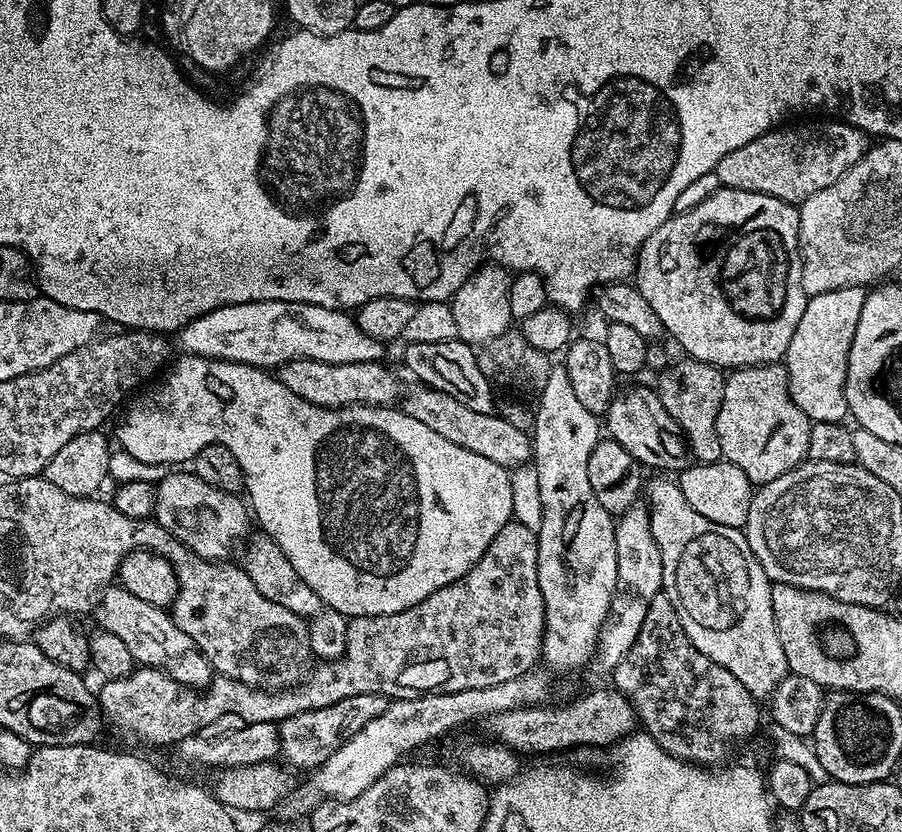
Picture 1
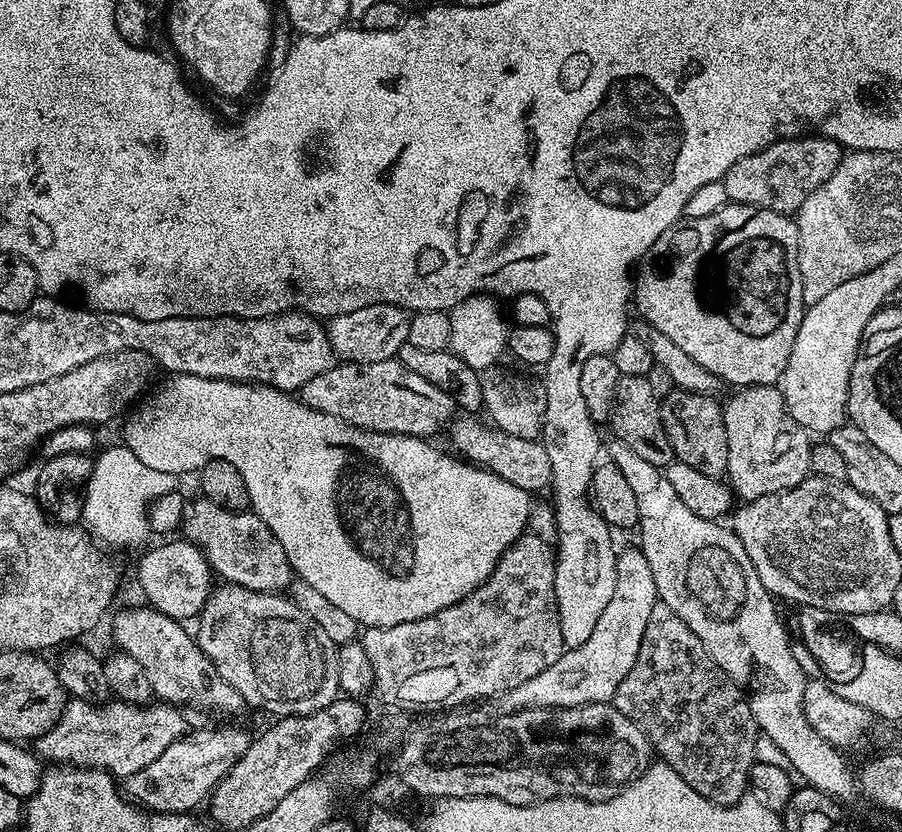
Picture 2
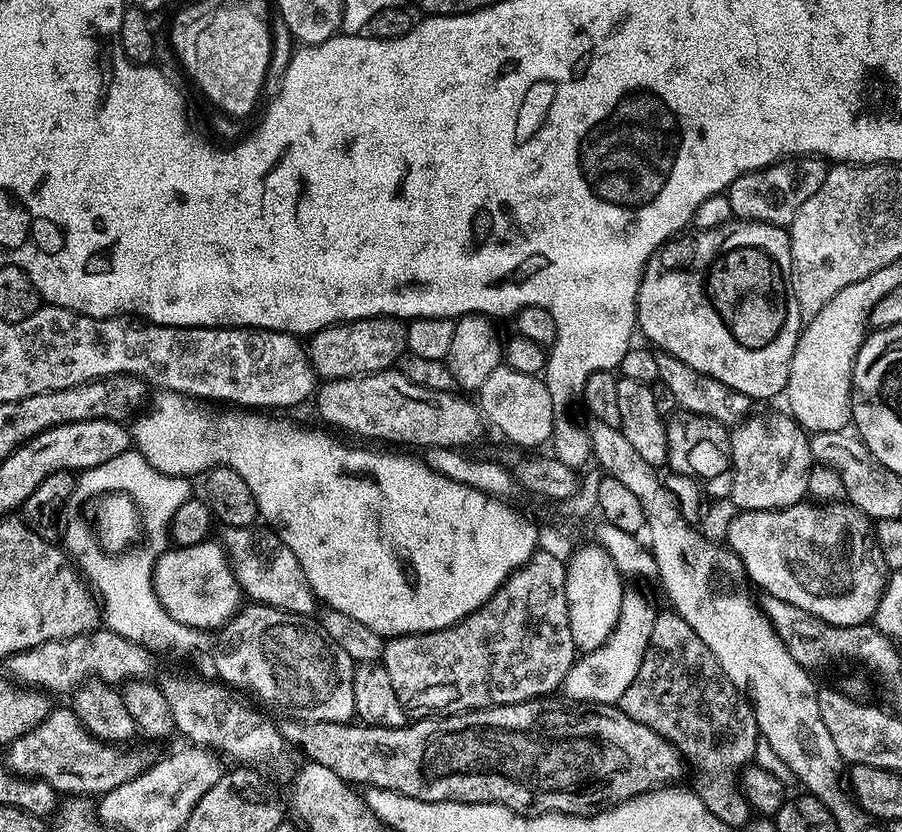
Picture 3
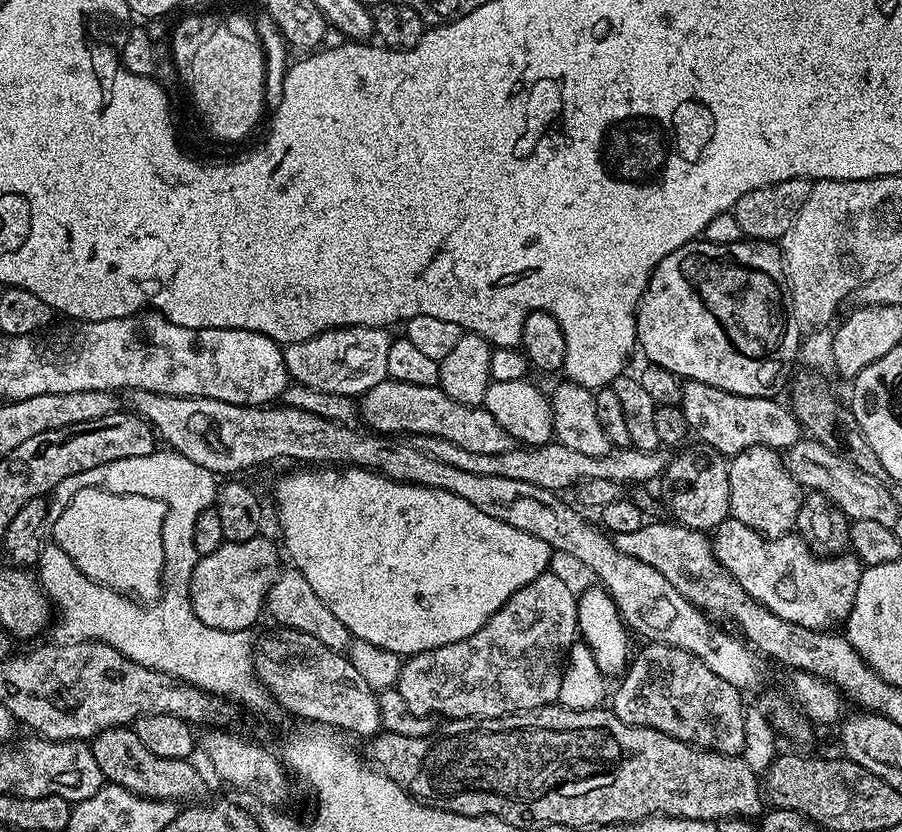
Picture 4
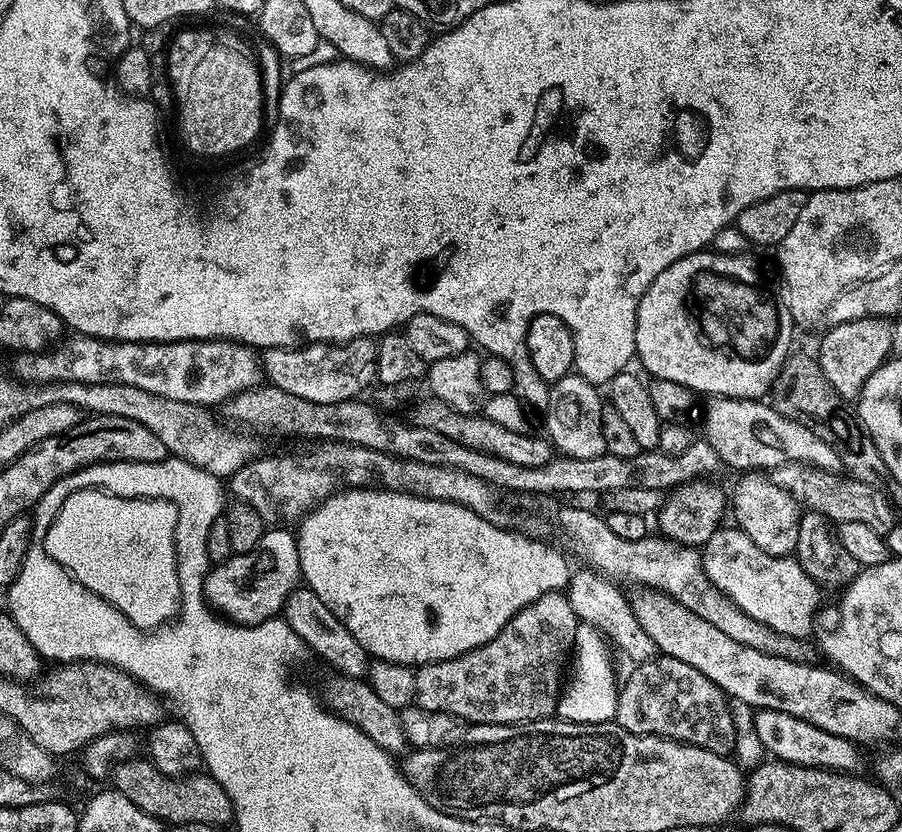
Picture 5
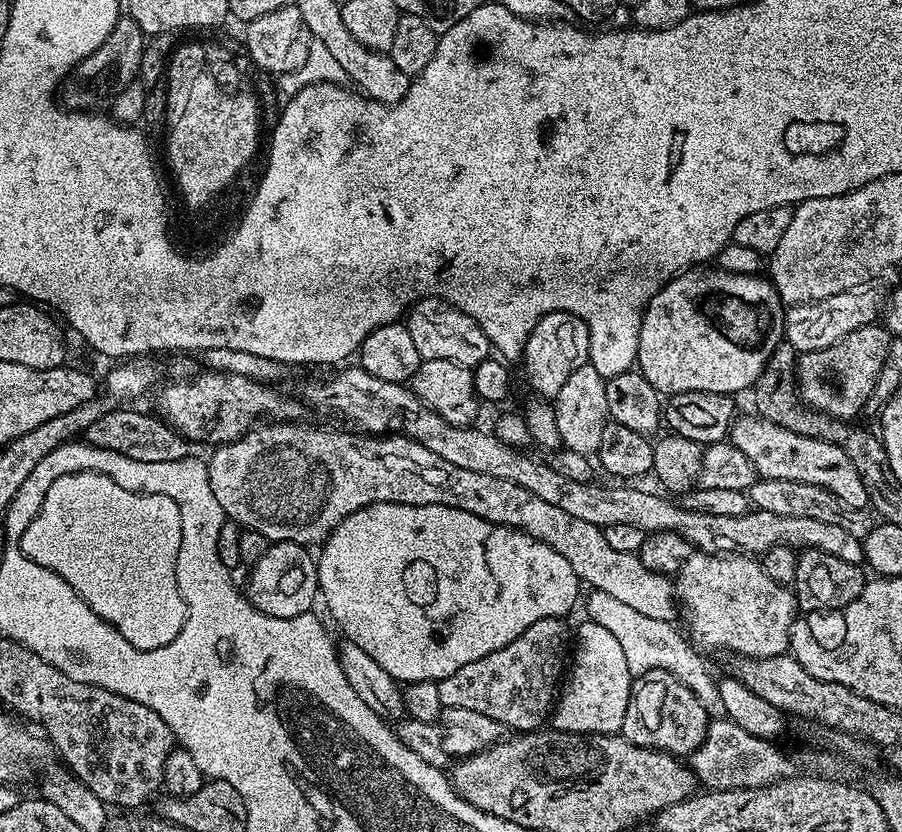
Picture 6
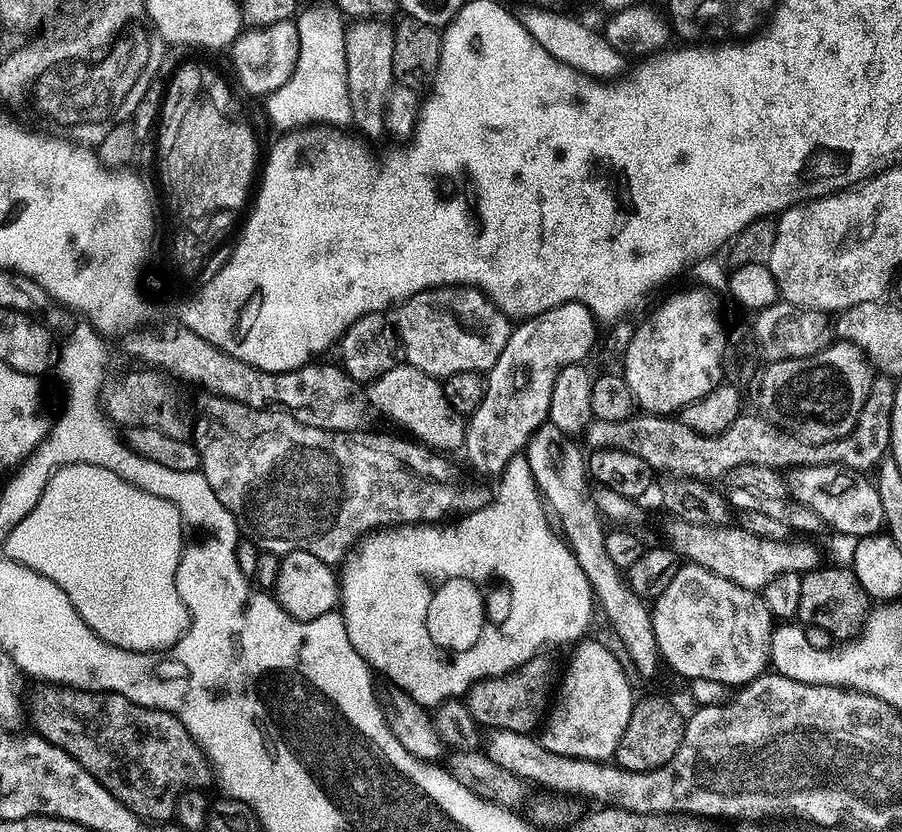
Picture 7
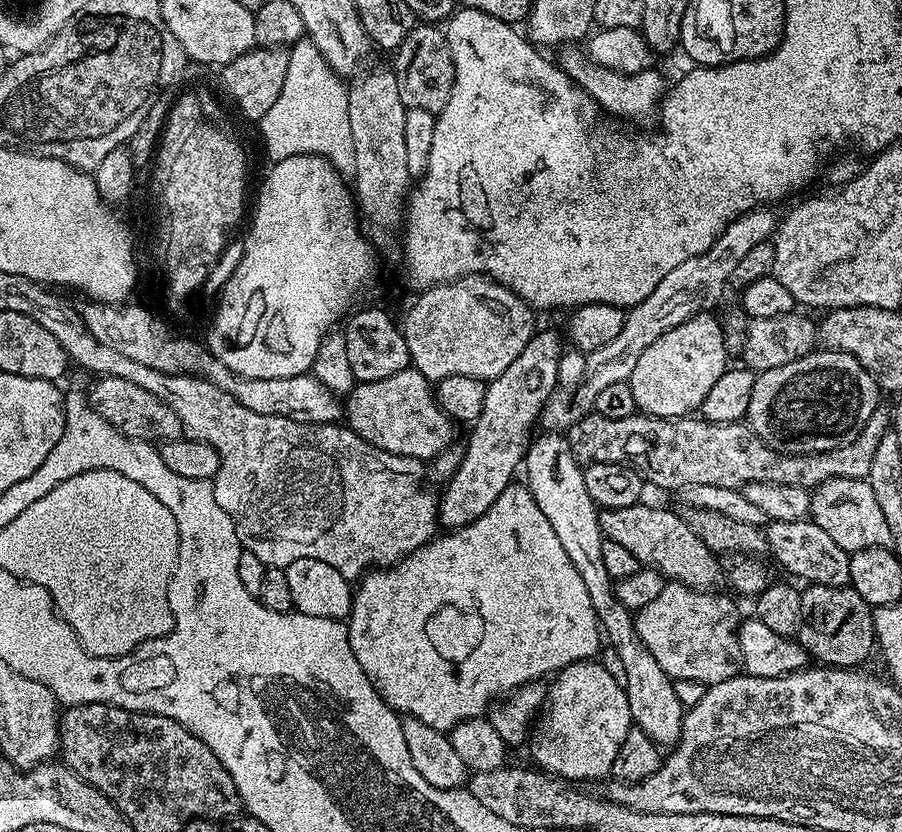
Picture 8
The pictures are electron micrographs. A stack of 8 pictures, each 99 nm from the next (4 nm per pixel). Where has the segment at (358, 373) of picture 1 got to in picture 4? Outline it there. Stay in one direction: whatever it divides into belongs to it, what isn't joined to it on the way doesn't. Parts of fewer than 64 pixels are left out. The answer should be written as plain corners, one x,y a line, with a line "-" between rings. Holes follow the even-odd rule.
384,379
368,392
358,404
358,412
369,429
393,438
411,436
444,437
466,450
482,454
505,453
516,446
516,441
485,407
458,403
440,387
412,386
410,383

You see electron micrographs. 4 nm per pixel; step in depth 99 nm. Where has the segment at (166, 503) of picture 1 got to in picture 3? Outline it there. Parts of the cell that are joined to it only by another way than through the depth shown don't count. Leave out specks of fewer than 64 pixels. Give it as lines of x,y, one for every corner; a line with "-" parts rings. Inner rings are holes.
264,526
230,528
223,534
222,543
232,561
232,569
236,571
236,581
249,601
269,604
299,616
312,616
315,613
315,608
318,608
316,595
310,582
306,582
306,574
298,558
294,558
294,550
282,542
279,534

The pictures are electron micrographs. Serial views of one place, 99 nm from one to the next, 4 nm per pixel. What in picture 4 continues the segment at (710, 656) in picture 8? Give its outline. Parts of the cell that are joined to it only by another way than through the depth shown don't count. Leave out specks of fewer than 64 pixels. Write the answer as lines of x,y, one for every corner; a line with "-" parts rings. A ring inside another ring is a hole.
731,518
722,521
711,533
710,539
712,552
721,566
740,583
746,594
750,594
750,598
754,598
762,606
778,614
778,618
786,618
786,622
794,622
798,626
821,630
831,629
832,620
843,622
848,619
850,610
854,606
854,598
858,594
858,582
862,571
862,565
855,555
818,556
799,534
769,538
758,530
746,526
746,522
738,522

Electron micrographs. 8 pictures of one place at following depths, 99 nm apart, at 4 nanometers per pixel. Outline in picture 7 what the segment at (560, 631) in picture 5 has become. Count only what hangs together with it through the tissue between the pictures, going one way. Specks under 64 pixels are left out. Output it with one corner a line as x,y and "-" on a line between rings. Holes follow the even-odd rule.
544,654
530,656
518,667
503,672
500,676
487,676
476,684
468,685
462,703
466,705
477,725
486,724
486,728
490,730
501,728
529,734
535,733
541,727
558,684
558,668
556,672
555,662
542,655

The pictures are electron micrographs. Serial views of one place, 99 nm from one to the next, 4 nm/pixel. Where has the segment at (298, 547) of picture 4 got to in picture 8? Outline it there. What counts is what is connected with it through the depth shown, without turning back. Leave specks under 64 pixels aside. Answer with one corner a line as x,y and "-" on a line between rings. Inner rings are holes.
513,482
506,490
502,490
494,506
490,506
490,510
482,514
482,518
470,522
465,528
437,535
409,553
394,567
369,571
354,588
352,612
346,623
350,650
354,650
354,658
358,658
358,666
364,668
366,678
370,678
378,695
394,711
445,734
451,733
455,724
483,717
486,709
493,703
492,696
503,697
509,692
516,691
523,684
529,684
531,680
543,681
567,664
593,659
600,644
602,648
602,629
596,619
594,606
590,606
590,594
586,594
586,582
582,582
578,570
574,570
574,562
566,558
566,550
562,550
562,542
558,542
558,534
554,534
554,526
550,526
546,514
538,510
538,502
534,502
532,491
523,483
519,483

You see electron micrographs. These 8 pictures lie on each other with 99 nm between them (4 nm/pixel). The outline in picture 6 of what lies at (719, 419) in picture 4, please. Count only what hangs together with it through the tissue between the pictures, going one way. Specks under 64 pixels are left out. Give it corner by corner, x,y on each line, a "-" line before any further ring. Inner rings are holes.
740,414
733,419
730,442
738,450
742,450
746,458
750,458
757,477
810,482
814,486
828,488
830,494
834,494
851,508
864,510
869,507
866,486
862,486
862,478
858,478
858,470
854,470
854,462
846,458
842,449
825,440
794,434
794,430
786,430
759,414
751,415

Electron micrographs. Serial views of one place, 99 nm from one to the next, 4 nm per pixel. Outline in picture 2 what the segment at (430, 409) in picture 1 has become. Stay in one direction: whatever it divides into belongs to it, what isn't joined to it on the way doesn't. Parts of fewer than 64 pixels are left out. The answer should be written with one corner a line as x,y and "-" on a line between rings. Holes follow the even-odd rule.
456,418
450,424
452,444
463,459
477,466
483,466
489,472
498,474
498,478
506,478
506,482
514,482
514,486
533,494
539,494
543,488
545,491
551,485
550,454
546,454
543,442
539,439
515,437
514,434
504,433
483,419
476,420
480,418
464,419
468,420

